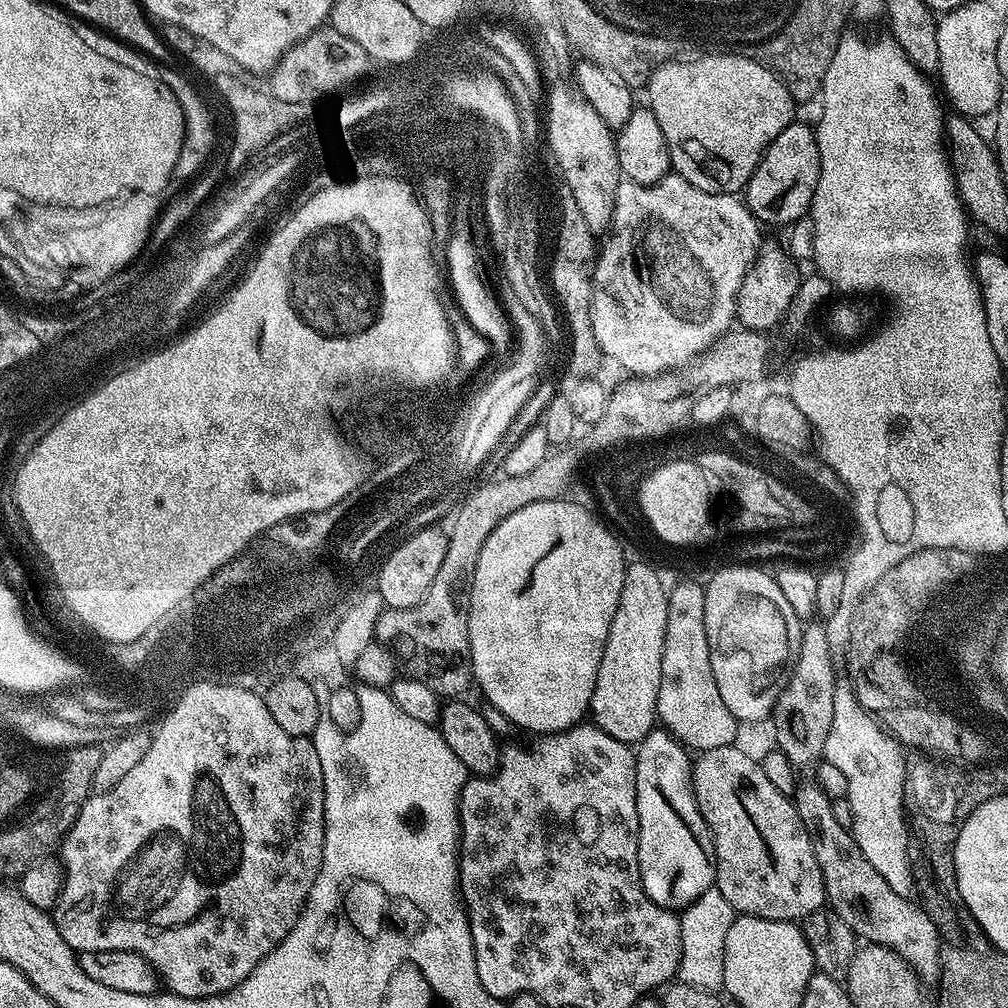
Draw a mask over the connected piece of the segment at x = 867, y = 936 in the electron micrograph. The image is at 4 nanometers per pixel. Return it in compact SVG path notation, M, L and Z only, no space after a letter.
M819 779L804 780L801 784L799 781L795 785L796 813L798 818L804 821L808 837L814 846L814 858L818 858L818 864L822 870L827 907L836 912L838 918L842 918L842 922L846 922L846 926L850 926L850 930L855 932L861 941L867 942L869 945L883 944L893 948L915 969L925 985L935 985L940 978L940 936L934 922L930 920L919 903L913 902L902 894L894 894L894 890L890 890L886 878L882 878L882 874L878 874L878 870L874 870L874 866L870 866L870 862L866 862L866 854L862 854L851 831L834 819L832 801L833 797L828 795L828 791L825 790Z

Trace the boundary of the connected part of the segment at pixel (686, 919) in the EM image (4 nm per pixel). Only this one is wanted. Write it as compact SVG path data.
M714 886L679 913L682 954L678 980L707 992L719 993L724 987L724 947L726 930L730 930L734 913L730 902Z

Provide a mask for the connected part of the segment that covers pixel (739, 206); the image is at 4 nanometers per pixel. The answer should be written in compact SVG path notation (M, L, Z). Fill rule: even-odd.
M675 174L664 176L657 184L636 184L633 180L625 179L616 191L612 220L603 237L603 239L605 238L604 245L602 243L599 245L598 255L594 260L595 279L600 279L600 284L604 287L604 292L608 295L609 300L609 312L604 312L601 316L599 303L594 302L590 306L590 322L594 330L597 349L603 355L605 352L621 369L632 368L637 372L656 372L657 369L668 368L669 365L684 360L685 357L697 352L697 349L704 348L709 341L714 342L720 336L725 336L736 320L736 296L740 292L742 282L762 251L760 231L762 231L760 221L753 216L752 211L748 209L747 204L739 195L731 192L710 194L706 190L698 190L698 186L686 182Z

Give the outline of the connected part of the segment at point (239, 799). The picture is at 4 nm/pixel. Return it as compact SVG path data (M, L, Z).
M201 684L192 688L184 700L180 701L180 707L172 713L169 720L155 729L156 737L149 739L149 748L146 754L142 755L142 760L130 770L128 774L113 789L106 790L105 793L89 795L85 803L81 806L77 814L76 821L68 831L68 835L62 841L62 867L64 870L64 885L60 891L60 897L56 899L55 908L51 909L50 915L56 921L58 930L62 938L77 953L93 952L94 950L126 950L127 952L137 952L144 961L156 972L157 977L162 981L163 987L175 996L185 996L186 998L206 998L207 996L220 996L224 992L229 992L241 984L248 975L266 957L279 946L294 930L294 926L300 917L300 911L304 908L304 903L308 901L310 890L314 886L314 878L318 878L318 870L324 861L324 779L322 778L322 762L318 762L318 750L314 750L311 739L306 736L291 736L286 734L278 722L274 722L274 717L268 716L270 712L264 711L265 703L261 698L256 700L255 696L249 696L246 692L236 691L236 688L220 688L216 685Z

